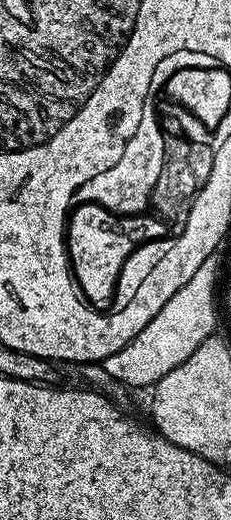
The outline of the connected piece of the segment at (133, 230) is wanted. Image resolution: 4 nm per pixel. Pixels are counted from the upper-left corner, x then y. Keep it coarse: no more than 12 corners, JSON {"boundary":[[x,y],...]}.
{"boundary":[[97,203],[67,220],[71,274],[88,306],[119,301],[119,277],[166,224]]}

